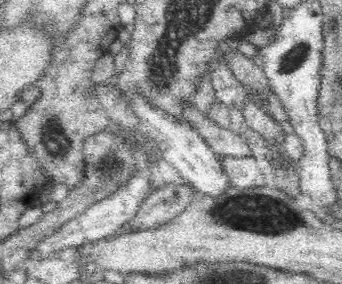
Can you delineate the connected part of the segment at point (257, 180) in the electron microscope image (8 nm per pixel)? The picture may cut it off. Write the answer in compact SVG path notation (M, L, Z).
M220 156L223 163L223 171L230 179L230 184L237 188L259 188L266 186L265 175L261 173L257 162L253 157L231 158Z

